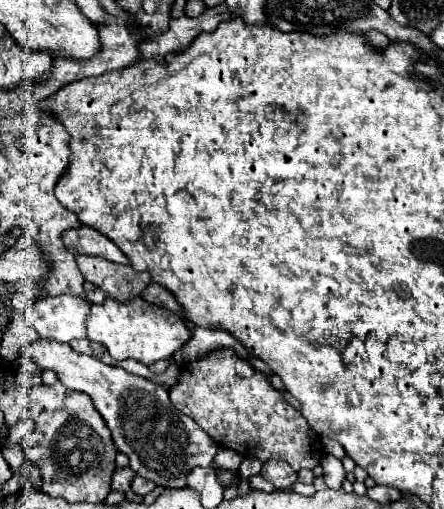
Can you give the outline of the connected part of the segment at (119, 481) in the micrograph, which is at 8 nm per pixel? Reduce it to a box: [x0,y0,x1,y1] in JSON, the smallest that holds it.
[112,467,136,493]

